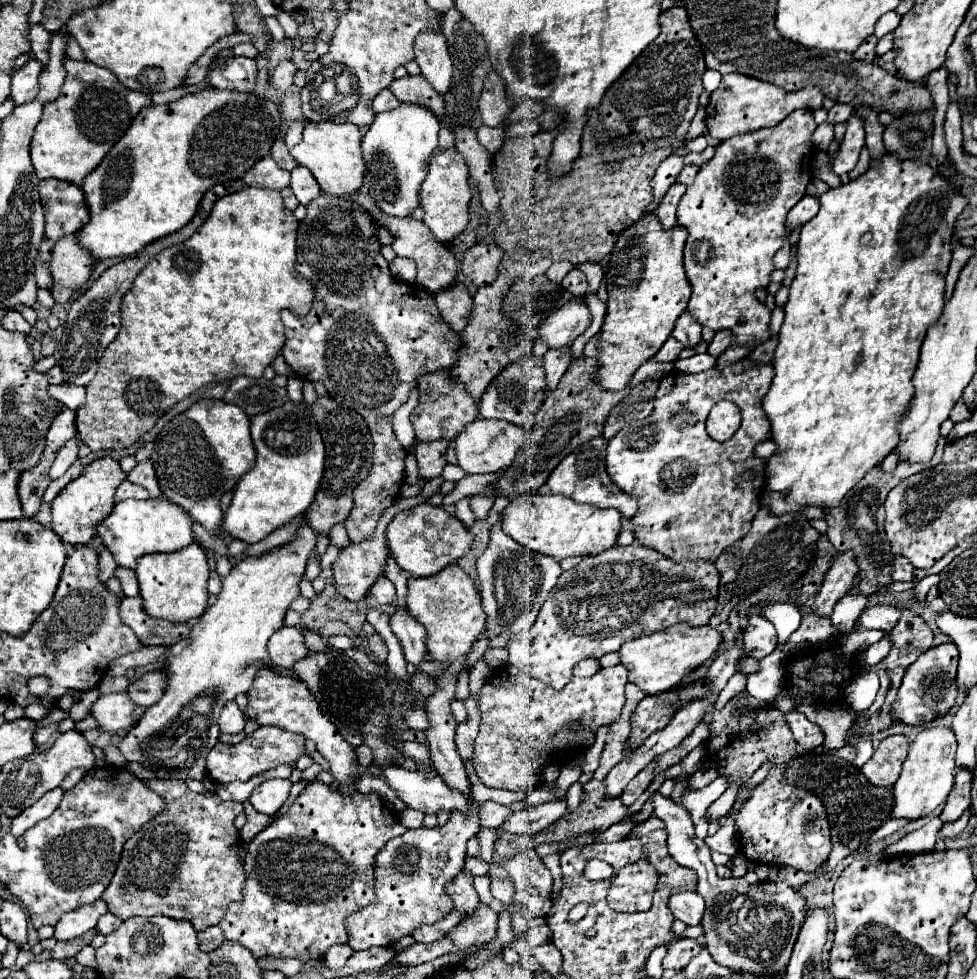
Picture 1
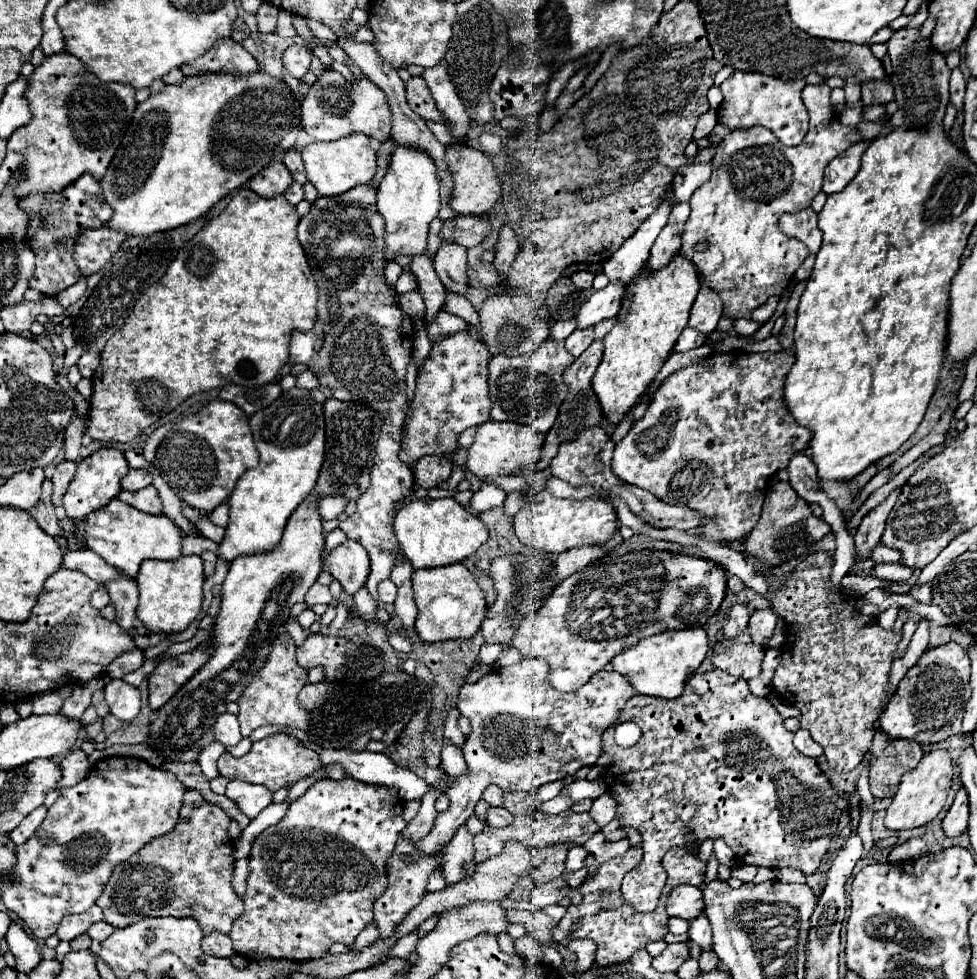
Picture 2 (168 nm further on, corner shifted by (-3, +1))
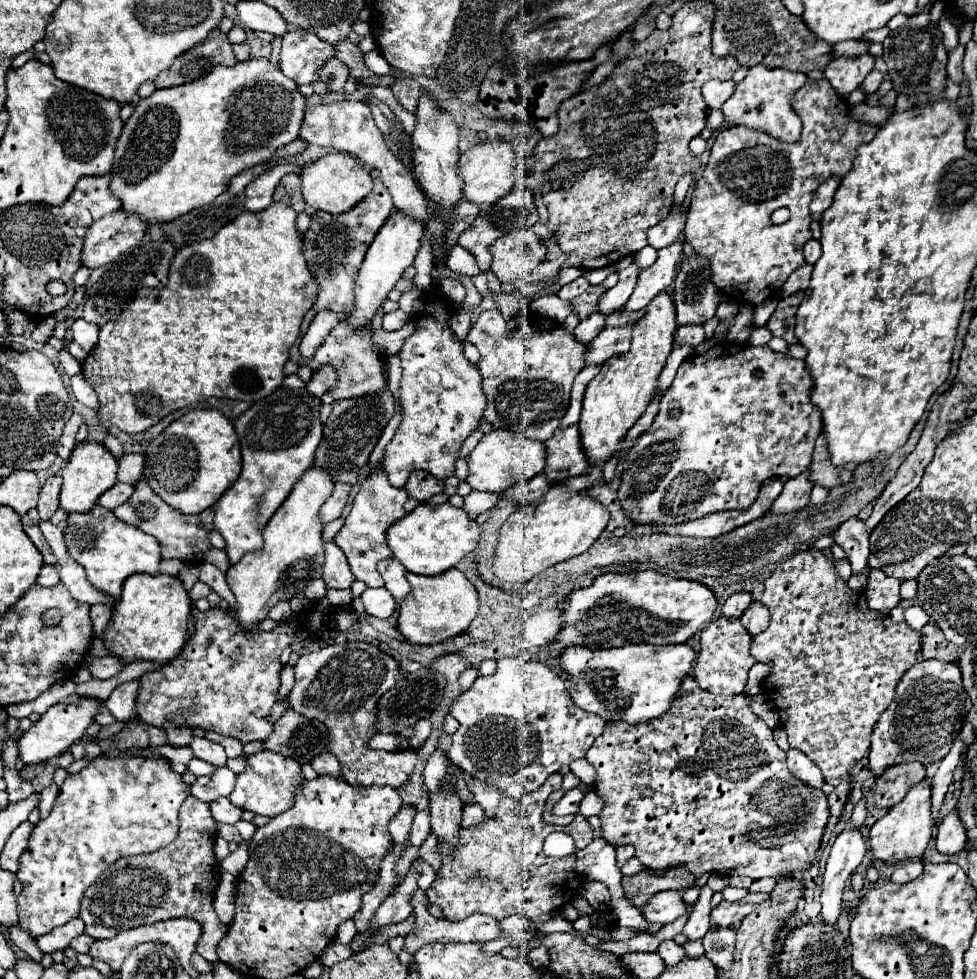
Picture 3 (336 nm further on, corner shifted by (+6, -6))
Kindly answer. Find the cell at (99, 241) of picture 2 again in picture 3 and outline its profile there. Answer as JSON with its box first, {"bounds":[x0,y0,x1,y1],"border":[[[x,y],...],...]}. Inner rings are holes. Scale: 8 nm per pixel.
{"bounds":[84,209,148,269],"border":[[[122,209],[98,219],[84,239],[84,267],[96,269],[112,263],[116,257],[136,247],[148,231],[148,223],[142,223],[136,215],[126,215]]]}

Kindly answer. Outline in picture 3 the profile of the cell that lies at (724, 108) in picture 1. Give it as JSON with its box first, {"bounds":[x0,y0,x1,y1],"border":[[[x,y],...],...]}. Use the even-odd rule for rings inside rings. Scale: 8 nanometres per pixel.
{"bounds":[722,67,806,141],"border":[[[752,67],[744,81],[738,83],[734,95],[724,103],[722,113],[732,125],[746,125],[754,129],[762,129],[782,141],[794,141],[800,137],[802,123],[800,117],[794,115],[790,99],[802,87],[806,75],[800,71],[782,71],[770,67]]]}

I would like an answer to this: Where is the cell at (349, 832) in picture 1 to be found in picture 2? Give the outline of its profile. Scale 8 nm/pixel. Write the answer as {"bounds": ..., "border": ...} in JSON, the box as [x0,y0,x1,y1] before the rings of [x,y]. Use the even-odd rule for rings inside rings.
{"bounds":[229,778,407,962],"border":[[[351,778],[317,780],[291,804],[279,824],[263,830],[253,842],[249,856],[251,874],[243,900],[245,910],[229,932],[235,952],[253,962],[267,958],[305,962],[321,958],[335,942],[351,944],[355,936],[373,922],[373,902],[383,894],[383,888],[387,888],[385,862],[407,826],[401,812],[403,802],[395,796],[395,788],[363,784]]]}

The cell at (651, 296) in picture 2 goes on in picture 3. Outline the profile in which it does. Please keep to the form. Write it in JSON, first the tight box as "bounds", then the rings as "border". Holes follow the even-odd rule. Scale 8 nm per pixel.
{"bounds":[578,291,676,467],"border":[[[662,291],[652,299],[638,325],[634,325],[630,351],[610,357],[602,365],[602,371],[588,383],[578,429],[582,449],[592,465],[602,467],[618,451],[618,443],[650,405],[654,391],[658,391],[658,375],[662,373],[662,367],[666,365],[666,359],[674,347],[674,331],[676,307],[672,297]]]}

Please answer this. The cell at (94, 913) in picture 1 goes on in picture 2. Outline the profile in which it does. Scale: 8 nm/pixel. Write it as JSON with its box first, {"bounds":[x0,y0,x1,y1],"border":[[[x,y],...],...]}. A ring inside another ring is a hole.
{"bounds":[57,904,103,940],"border":[[[93,904],[87,912],[81,912],[81,914],[71,914],[71,916],[65,916],[57,928],[57,936],[59,940],[73,940],[75,936],[79,934],[85,934],[89,930],[91,924],[103,920],[103,910]]]}

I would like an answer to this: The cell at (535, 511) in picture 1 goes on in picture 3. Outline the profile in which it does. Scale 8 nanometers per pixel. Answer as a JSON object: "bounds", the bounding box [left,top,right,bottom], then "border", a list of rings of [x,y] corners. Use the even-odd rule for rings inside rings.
{"bounds":[492,487,608,581],"border":[[[568,487],[548,489],[538,503],[518,507],[498,529],[492,573],[502,581],[528,581],[540,571],[584,553],[606,529],[608,511],[588,495]]]}

